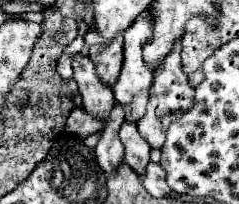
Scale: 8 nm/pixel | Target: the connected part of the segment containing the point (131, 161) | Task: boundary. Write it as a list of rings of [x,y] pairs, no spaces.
[[[122,123],[120,127],[120,139],[124,143],[124,149],[126,149],[126,157],[124,161],[138,173],[138,175],[144,175],[144,169],[150,161],[150,145],[146,143],[146,139],[140,137],[138,129],[136,129],[136,123]]]

